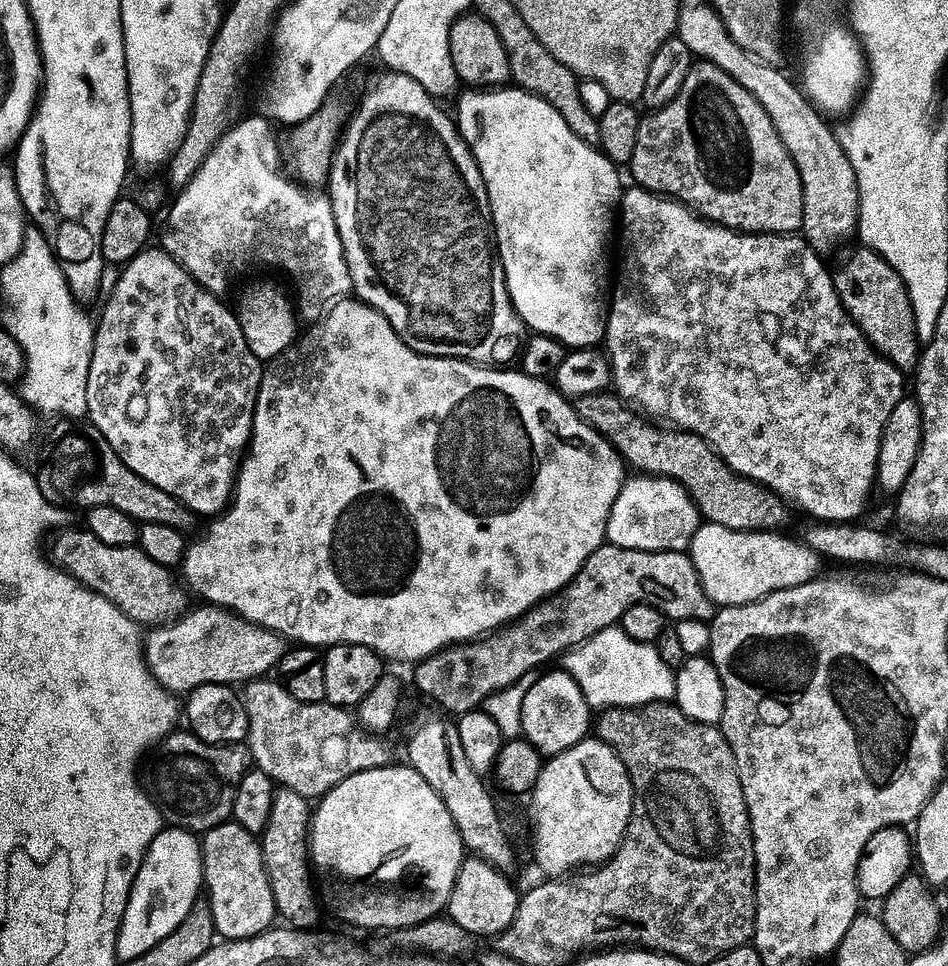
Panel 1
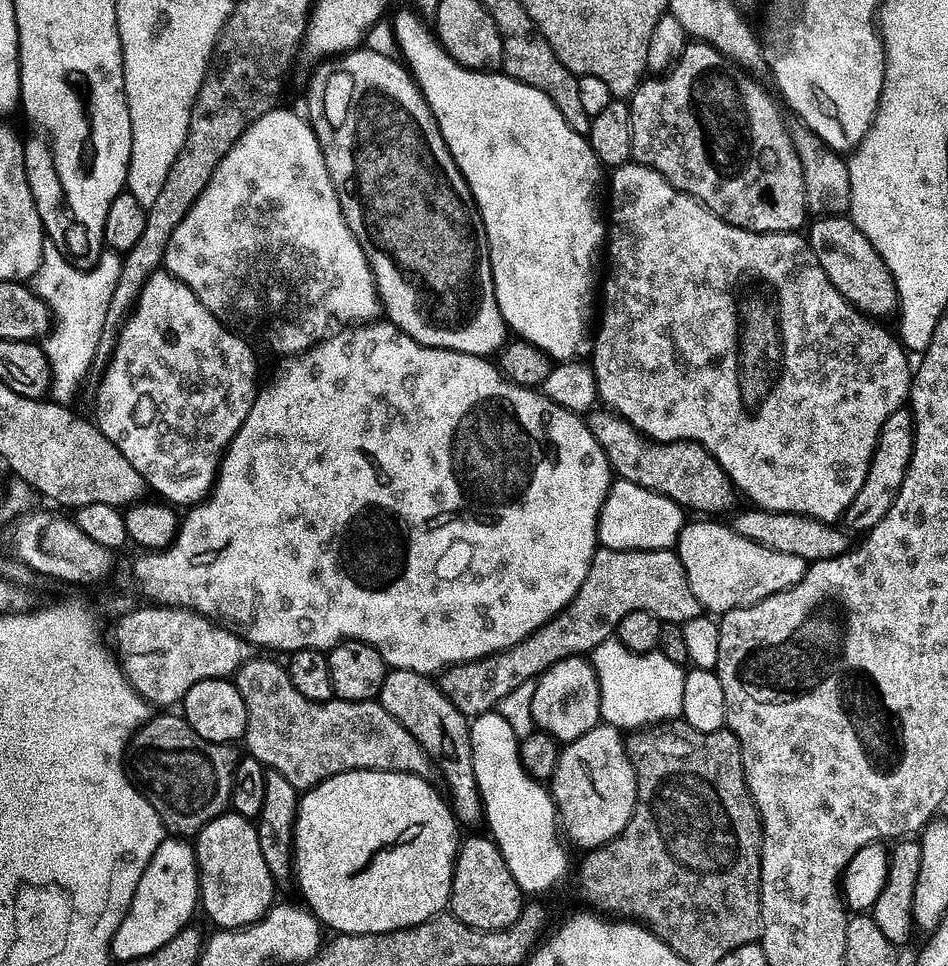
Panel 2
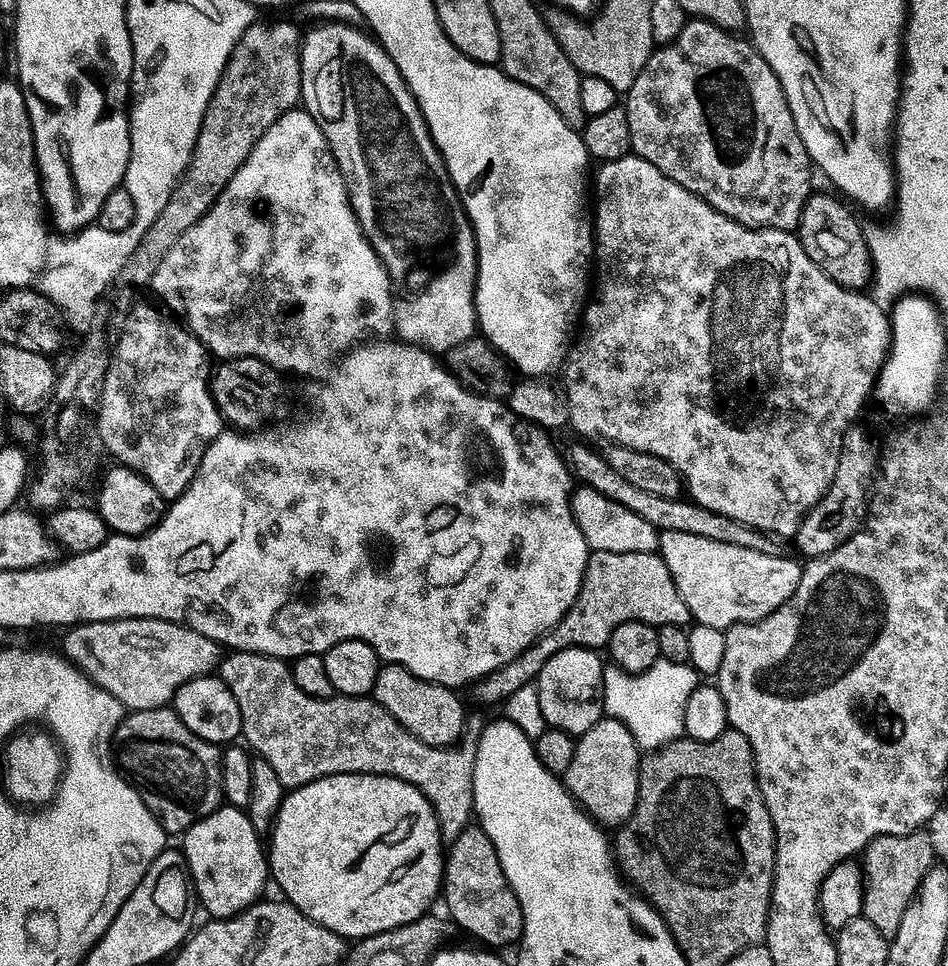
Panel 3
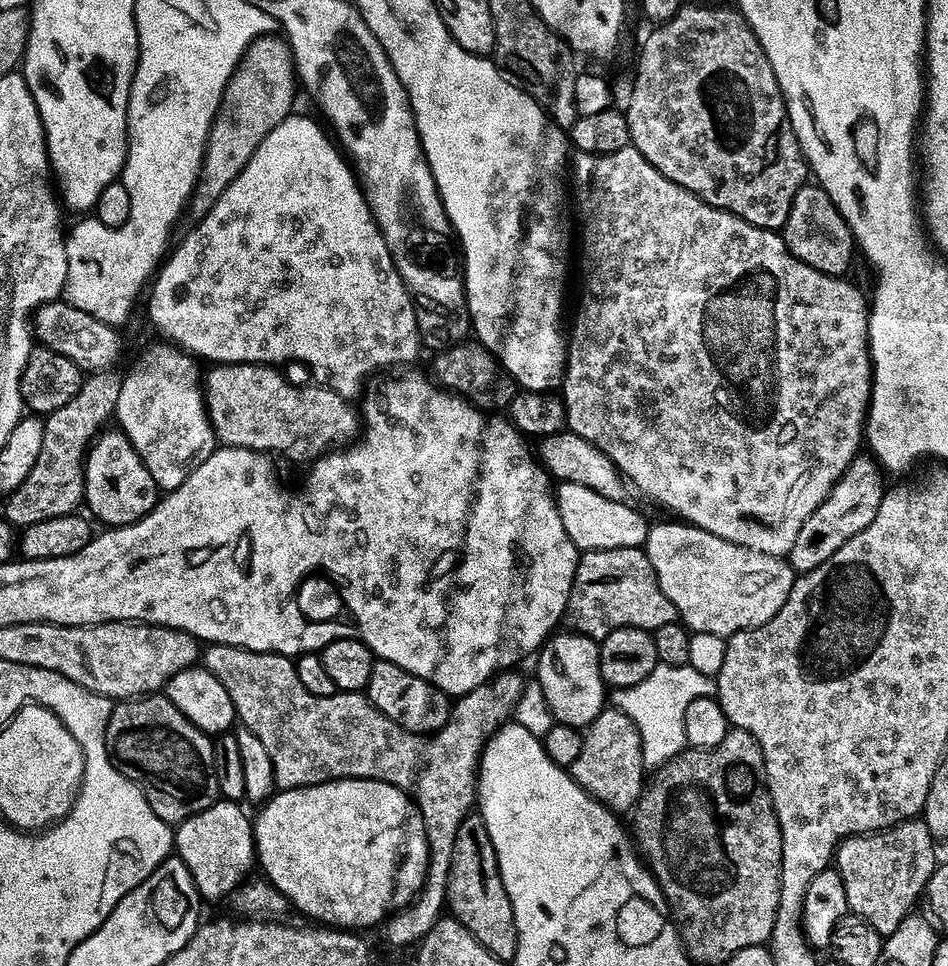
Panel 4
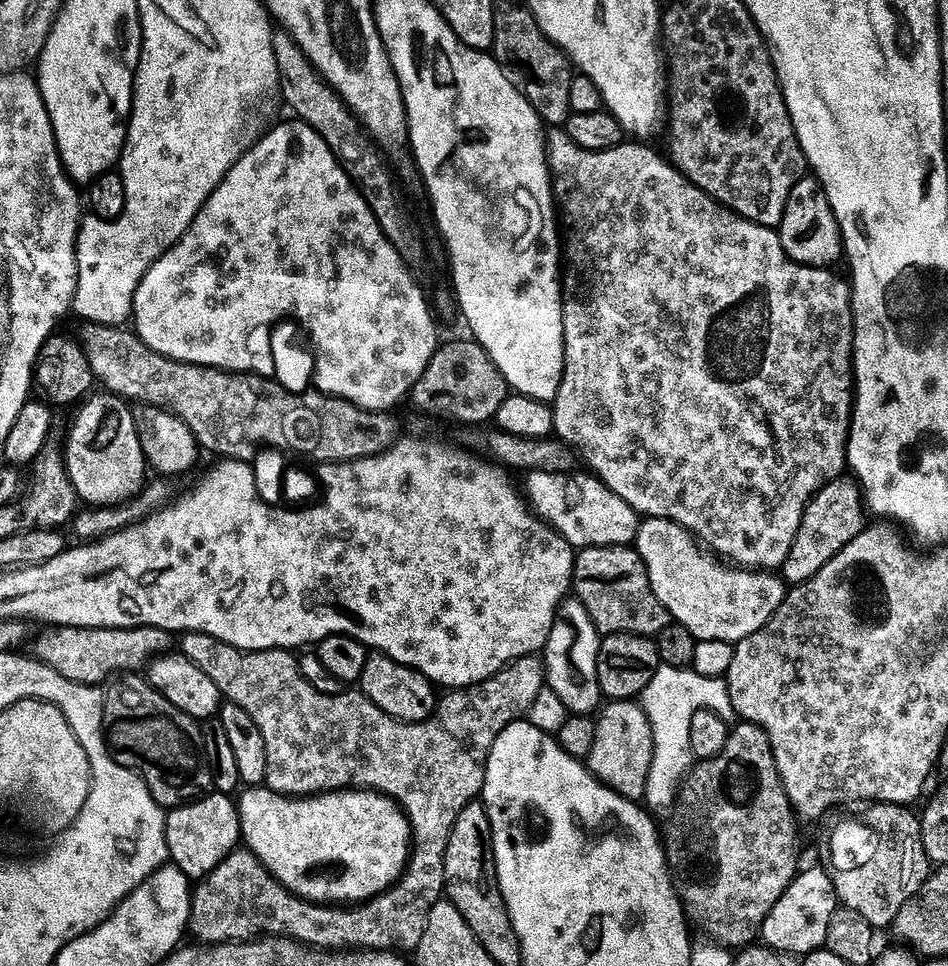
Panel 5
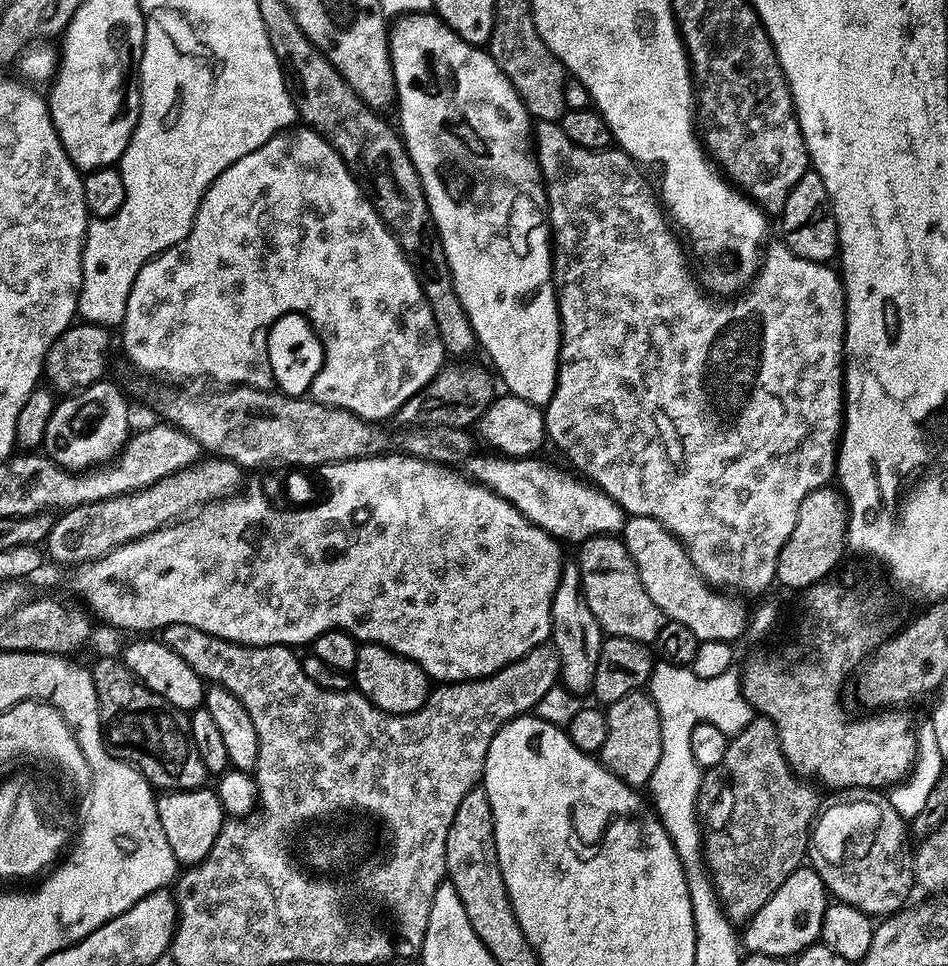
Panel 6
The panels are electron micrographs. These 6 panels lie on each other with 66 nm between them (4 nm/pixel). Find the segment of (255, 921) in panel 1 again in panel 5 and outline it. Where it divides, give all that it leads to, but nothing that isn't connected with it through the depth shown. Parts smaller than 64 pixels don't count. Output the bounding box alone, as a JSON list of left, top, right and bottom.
[166,791,241,882]

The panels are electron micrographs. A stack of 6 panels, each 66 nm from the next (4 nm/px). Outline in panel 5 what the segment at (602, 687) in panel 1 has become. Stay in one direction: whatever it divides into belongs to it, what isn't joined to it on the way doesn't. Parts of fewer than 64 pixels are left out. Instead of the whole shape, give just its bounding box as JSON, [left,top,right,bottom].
[640,665,735,820]

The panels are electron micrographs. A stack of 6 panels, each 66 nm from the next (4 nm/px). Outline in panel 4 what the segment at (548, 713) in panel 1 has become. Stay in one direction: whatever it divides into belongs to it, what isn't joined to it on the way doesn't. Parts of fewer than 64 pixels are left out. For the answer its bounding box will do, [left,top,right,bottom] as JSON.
[536,632,608,730]

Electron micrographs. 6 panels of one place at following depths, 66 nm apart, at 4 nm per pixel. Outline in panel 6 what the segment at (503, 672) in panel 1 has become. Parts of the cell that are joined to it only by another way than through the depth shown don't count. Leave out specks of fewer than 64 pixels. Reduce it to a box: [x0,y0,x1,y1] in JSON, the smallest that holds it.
[578,536,670,646]

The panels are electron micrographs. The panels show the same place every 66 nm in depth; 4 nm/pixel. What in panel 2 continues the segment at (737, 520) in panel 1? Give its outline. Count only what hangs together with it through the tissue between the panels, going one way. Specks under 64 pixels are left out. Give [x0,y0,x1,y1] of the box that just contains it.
[586,410,738,518]

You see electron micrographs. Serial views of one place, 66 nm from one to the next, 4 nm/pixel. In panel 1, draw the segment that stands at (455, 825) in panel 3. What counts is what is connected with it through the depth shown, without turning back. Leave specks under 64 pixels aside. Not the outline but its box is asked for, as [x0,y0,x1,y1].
[242,678,393,802]

